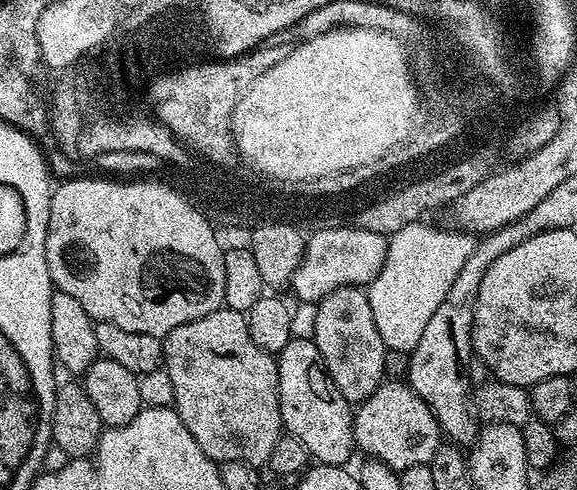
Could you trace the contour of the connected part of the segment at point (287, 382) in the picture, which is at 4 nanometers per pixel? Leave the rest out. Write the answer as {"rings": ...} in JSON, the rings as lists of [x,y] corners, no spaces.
{"rings":[[[295,336],[276,355],[280,416],[285,433],[296,436],[310,453],[311,459],[324,466],[346,466],[350,453],[355,453],[354,416],[351,403],[336,388],[326,371],[320,348],[309,338]]]}

